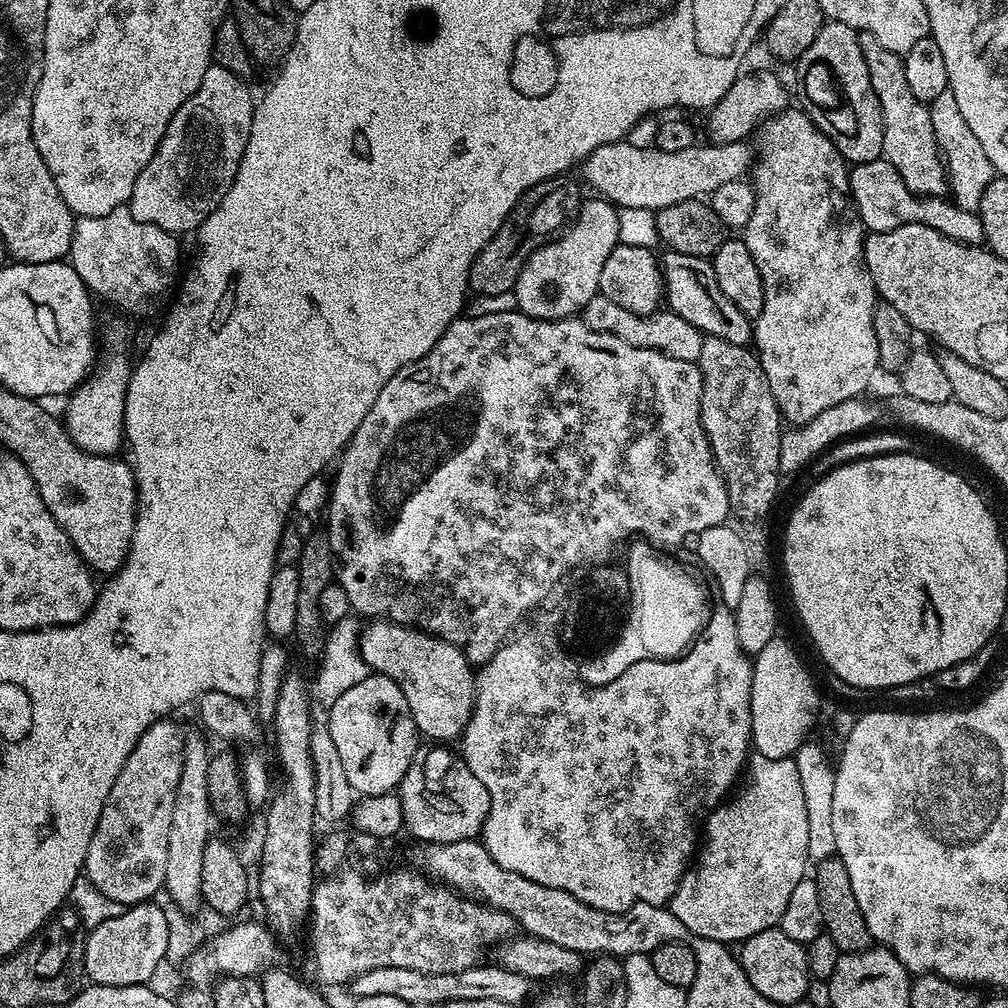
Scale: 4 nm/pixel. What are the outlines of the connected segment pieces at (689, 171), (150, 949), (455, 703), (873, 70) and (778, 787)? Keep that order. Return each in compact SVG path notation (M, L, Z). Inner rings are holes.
M623 139L591 152L582 162L582 169L583 183L597 188L600 191L597 193L617 209L637 208L656 212L678 202L708 198L718 190L718 186L747 177L753 164L753 145L742 140L733 144L697 142L686 150L666 154L655 147L638 149Z
M145 902L125 907L118 918L106 918L87 933L84 941L84 974L91 983L106 986L134 986L148 984L151 976L165 963L168 940L168 912L160 909L156 902Z
M377 619L369 624L372 625L359 633L361 657L373 673L390 678L402 690L402 694L406 694L406 706L410 706L417 733L421 737L429 736L432 742L459 741L464 735L464 728L468 725L476 701L474 668L460 653L460 648L436 636L430 636L419 628L409 628L407 624L393 624Z
M869 32L860 33L860 45L862 46L862 58L866 58L866 70L870 70L870 86L874 86L874 94L878 94L878 106L882 110L882 150L884 151L883 159L890 162L890 166L894 166L894 170L898 170L898 174L902 174L902 182L906 182L906 186L911 192L915 192L921 198L940 198L948 192L948 169L944 166L944 157L940 154L940 147L936 141L934 134L934 126L930 122L930 114L928 113L929 105L922 103L918 98L914 98L914 93L910 91L910 85L906 83L906 70L904 69L904 58L901 53L886 50L886 46L882 46L882 42L878 42L878 38L874 38Z
M757 754L749 755L746 775L739 785L740 793L738 788L735 795L709 812L702 825L702 843L698 855L666 905L692 936L736 946L754 934L762 934L762 930L779 925L790 893L794 886L798 886L798 882L805 880L807 872L804 871L810 868L810 822L806 822L806 794L802 790L801 771L801 765L791 756L766 758Z

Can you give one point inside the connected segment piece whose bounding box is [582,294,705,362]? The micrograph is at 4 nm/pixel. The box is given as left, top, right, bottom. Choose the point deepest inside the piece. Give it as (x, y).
(669, 333)

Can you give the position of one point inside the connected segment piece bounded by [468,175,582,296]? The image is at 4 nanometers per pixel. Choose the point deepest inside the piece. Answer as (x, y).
(535, 219)

